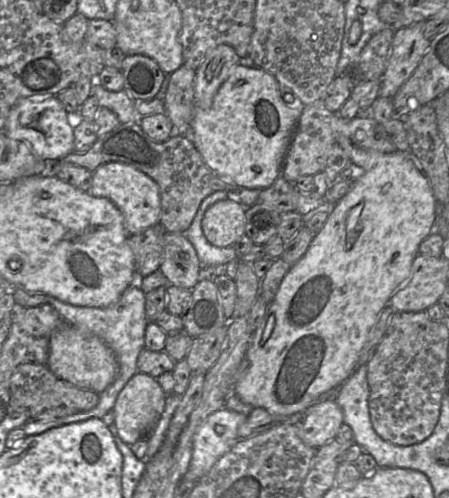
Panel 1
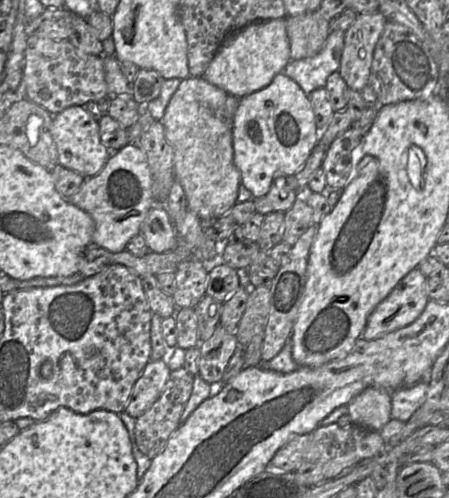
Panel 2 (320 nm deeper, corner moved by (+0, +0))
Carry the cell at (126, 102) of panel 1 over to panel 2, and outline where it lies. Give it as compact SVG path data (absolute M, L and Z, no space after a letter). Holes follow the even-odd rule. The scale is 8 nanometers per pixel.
M28 36L24 68L26 97L52 115L71 106L83 106L90 101L97 102L109 94L104 57L84 54L69 40L57 41L43 36Z

